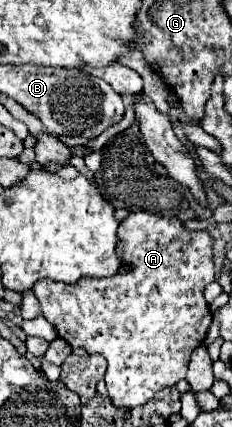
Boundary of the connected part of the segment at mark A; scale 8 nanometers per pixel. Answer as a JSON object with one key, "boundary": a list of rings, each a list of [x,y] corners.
{"boundary":[[[129,213],[119,225],[117,255],[127,267],[111,277],[83,277],[75,283],[57,283],[51,279],[37,281],[31,291],[39,299],[43,317],[57,329],[73,349],[99,353],[107,359],[105,383],[109,399],[117,409],[133,409],[147,403],[165,387],[185,379],[189,357],[205,339],[213,321],[211,309],[203,297],[205,285],[215,279],[213,271],[213,237],[207,231],[189,231],[179,219],[139,219],[145,213]]]}

